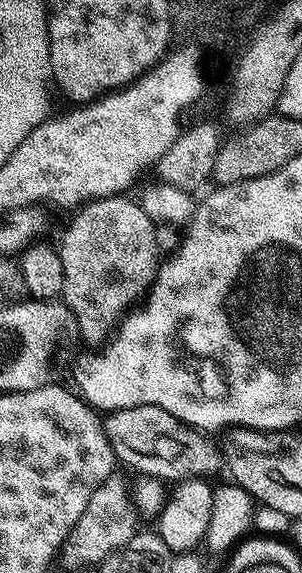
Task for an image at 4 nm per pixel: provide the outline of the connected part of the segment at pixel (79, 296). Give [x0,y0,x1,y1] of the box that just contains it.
[56,196,160,348]

